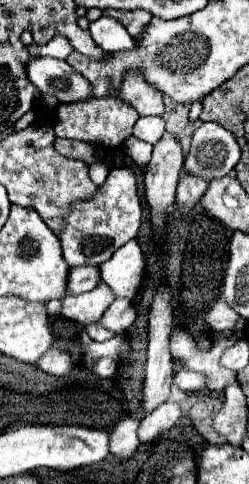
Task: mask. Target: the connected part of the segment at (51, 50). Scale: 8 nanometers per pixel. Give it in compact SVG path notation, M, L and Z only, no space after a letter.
M51 39L47 45L43 45L43 47L31 47L29 49L29 53L33 55L49 55L49 57L55 57L55 59L67 59L69 57L69 53L73 51L73 47L69 45L69 41L67 39Z

